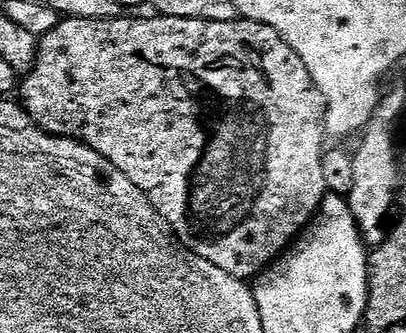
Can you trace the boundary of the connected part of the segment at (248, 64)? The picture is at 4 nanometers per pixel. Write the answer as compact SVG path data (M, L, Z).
M140 16L106 20L61 20L49 34L39 39L36 63L30 73L23 75L18 86L19 101L41 130L76 138L106 156L106 160L110 160L118 172L125 174L148 197L150 204L154 204L157 212L170 223L172 231L188 249L210 260L210 264L218 264L218 268L230 276L241 280L255 279L296 241L300 231L320 209L325 194L329 193L323 172L323 156L326 151L324 117L328 103L314 84L310 72L306 72L306 64L302 64L298 52L294 52L288 41L266 24L247 20L207 22L201 18L136 17Z

